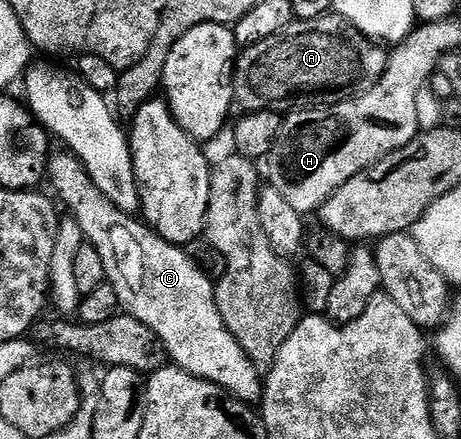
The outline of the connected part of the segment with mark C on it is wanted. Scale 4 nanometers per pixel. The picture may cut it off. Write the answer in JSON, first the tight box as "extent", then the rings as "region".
{"extent":[46,150,265,405],"region":[[[59,150],[52,155],[47,161],[46,179],[49,184],[51,180],[52,186],[55,187],[54,195],[58,203],[62,207],[64,204],[67,207],[66,211],[74,216],[77,226],[81,226],[84,241],[92,244],[97,254],[101,254],[101,262],[105,262],[106,283],[111,284],[113,290],[117,290],[117,298],[126,315],[145,322],[145,326],[153,330],[153,334],[167,352],[170,363],[176,368],[184,368],[197,378],[205,378],[221,386],[244,404],[254,405],[262,401],[265,380],[260,369],[247,357],[245,350],[241,350],[237,338],[233,338],[233,334],[225,326],[221,310],[217,310],[213,280],[183,253],[186,251],[178,244],[165,242],[165,238],[157,235],[142,219],[113,206],[113,202],[109,202],[109,198],[105,198],[101,190],[97,190],[83,163],[70,152]]]}

